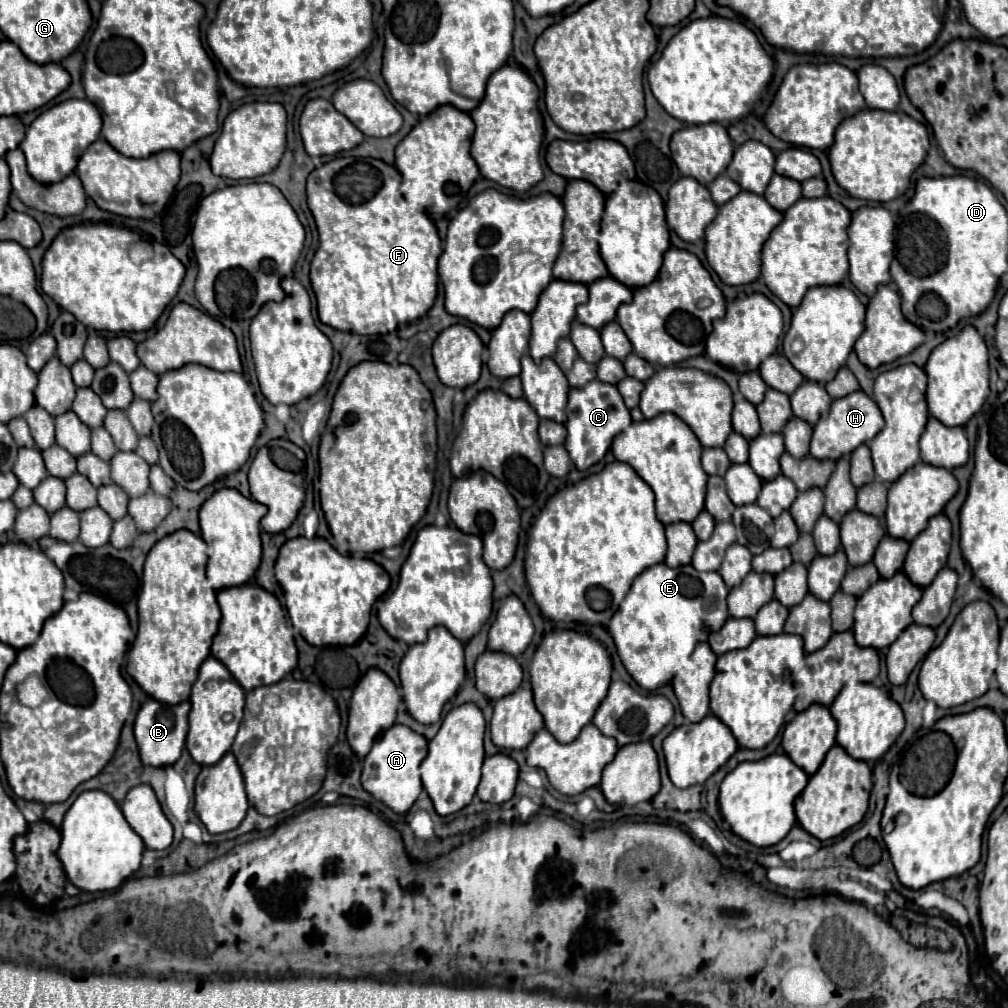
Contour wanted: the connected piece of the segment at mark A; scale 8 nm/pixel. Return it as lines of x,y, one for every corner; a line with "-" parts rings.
394,724
386,734
382,734
368,756
364,758
364,770
362,770
362,788
370,792
376,800
386,804
396,814
406,814
412,804
416,802
418,794
422,792
422,780
420,780
420,764
428,754
428,740
408,726

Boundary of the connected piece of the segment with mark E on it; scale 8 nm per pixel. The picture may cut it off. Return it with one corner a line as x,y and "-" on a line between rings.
656,564
644,570
638,578
634,578
630,592
626,594
626,598
622,600
622,606
614,612
608,624
608,632
614,638
614,644
624,668
640,688
652,692
664,684
672,686
672,678
692,662
690,656
696,644
706,640
702,632
702,624
708,624
710,630
720,630
728,620
726,596
728,596
728,588
722,582
722,576
718,572
698,572
692,566
668,568
666,564

